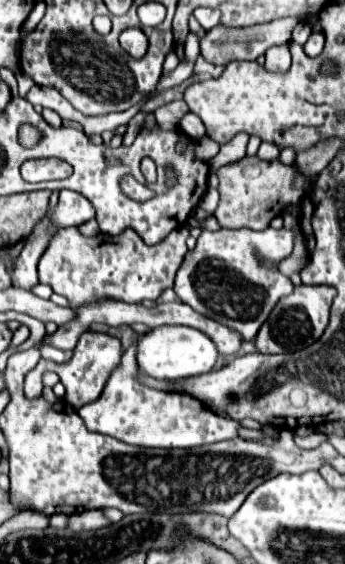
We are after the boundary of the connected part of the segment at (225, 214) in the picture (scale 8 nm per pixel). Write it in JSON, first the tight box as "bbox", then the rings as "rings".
{"bbox":[214,157,302,231],"rings":[[[244,157],[230,165],[218,169],[218,191],[220,203],[214,213],[220,227],[236,229],[248,227],[255,231],[262,231],[270,225],[274,217],[278,217],[288,205],[296,205],[302,199],[302,191],[294,189],[294,175],[296,169],[292,165],[282,165],[278,159],[274,161],[260,161],[254,157]]]}

